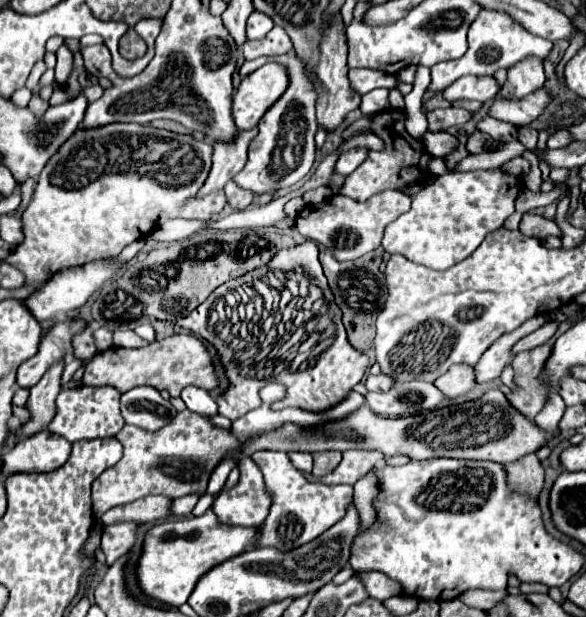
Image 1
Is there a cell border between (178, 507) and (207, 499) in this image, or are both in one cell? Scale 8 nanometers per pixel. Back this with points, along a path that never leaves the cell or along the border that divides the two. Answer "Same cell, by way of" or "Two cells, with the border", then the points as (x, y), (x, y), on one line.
Two cells, with the border (192, 514), (192, 511), (197, 505), (202, 494)

